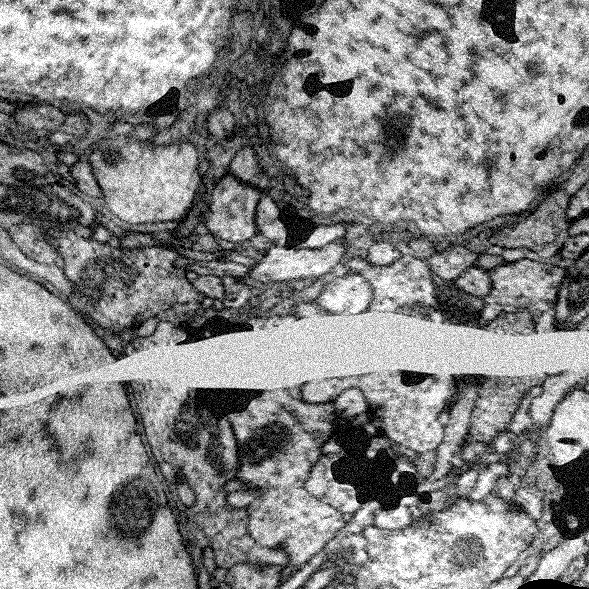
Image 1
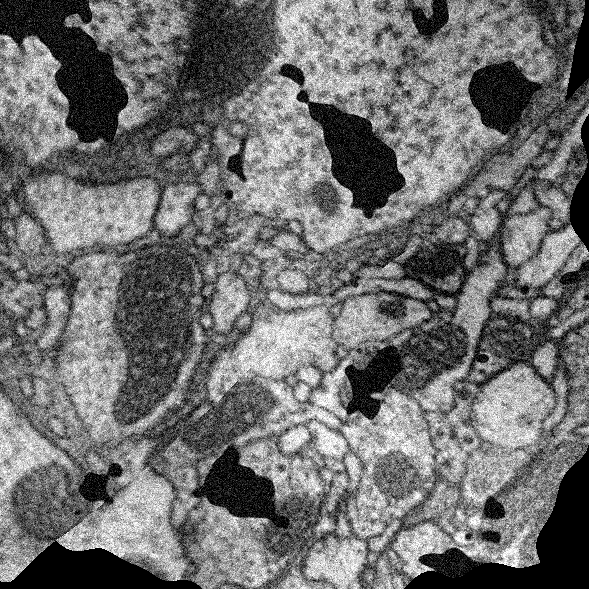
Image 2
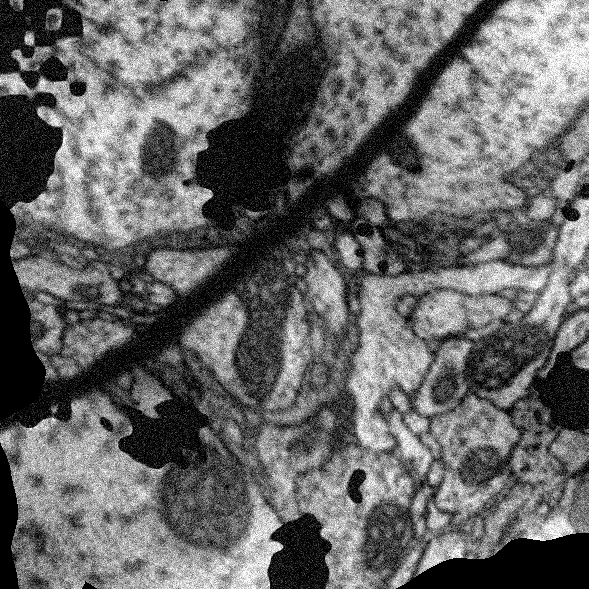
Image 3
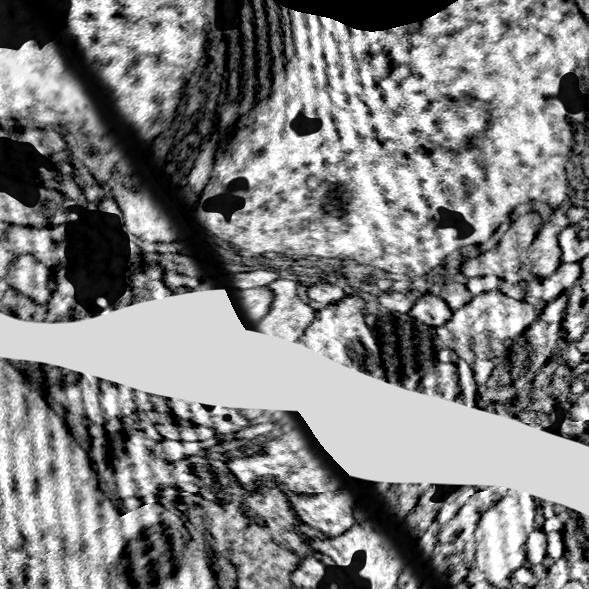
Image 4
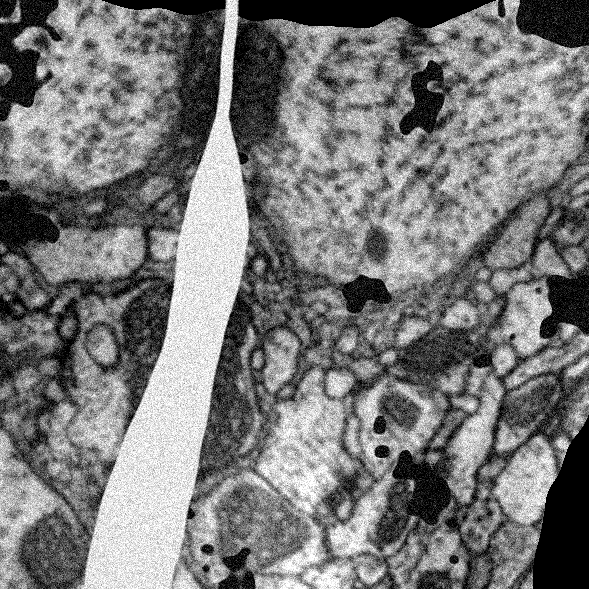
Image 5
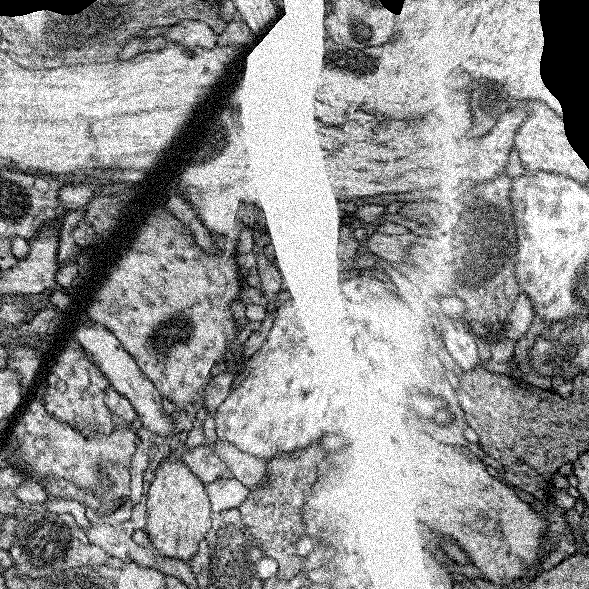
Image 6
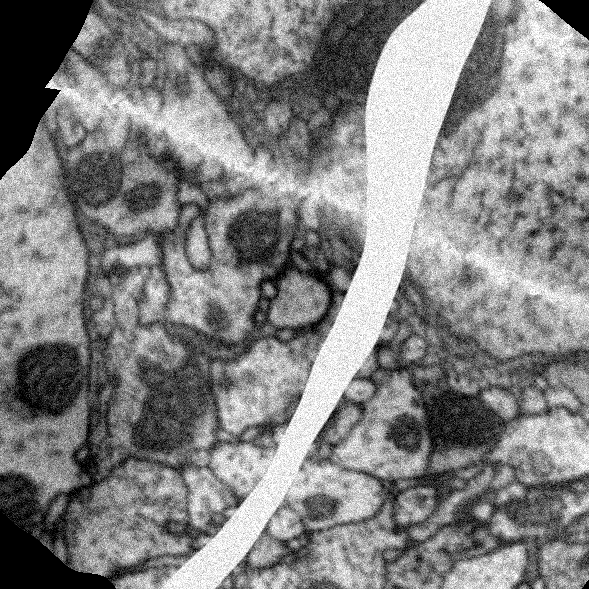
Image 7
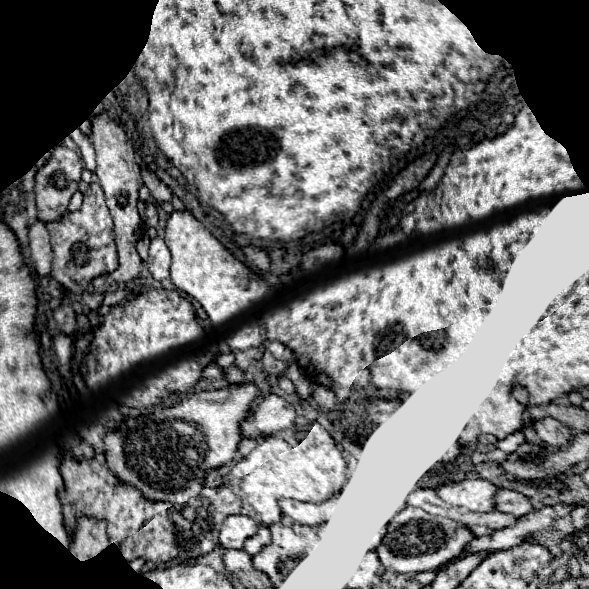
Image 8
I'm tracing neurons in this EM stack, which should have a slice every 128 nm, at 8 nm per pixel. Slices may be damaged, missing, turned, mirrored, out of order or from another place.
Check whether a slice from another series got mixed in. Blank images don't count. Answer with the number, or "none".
6

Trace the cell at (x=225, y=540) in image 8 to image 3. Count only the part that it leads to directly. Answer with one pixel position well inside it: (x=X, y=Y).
(x=408, y=445)

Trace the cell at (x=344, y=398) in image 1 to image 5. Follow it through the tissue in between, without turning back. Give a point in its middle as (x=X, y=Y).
(x=336, y=384)

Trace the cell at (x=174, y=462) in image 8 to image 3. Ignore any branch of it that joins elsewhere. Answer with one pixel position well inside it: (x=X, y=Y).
(x=326, y=284)

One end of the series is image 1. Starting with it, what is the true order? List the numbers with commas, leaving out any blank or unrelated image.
1, 4, 7, 5, 2, 3, 8

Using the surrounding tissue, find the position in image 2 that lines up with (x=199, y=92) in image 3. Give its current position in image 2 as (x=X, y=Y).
(x=140, y=31)

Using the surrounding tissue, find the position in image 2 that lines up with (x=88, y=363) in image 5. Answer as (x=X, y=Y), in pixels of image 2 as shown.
(x=91, y=316)

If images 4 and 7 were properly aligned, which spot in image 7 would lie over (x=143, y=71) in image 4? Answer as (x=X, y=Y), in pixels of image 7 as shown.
(x=298, y=3)

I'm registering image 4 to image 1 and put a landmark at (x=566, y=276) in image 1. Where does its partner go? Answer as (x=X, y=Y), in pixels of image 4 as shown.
(x=522, y=320)

